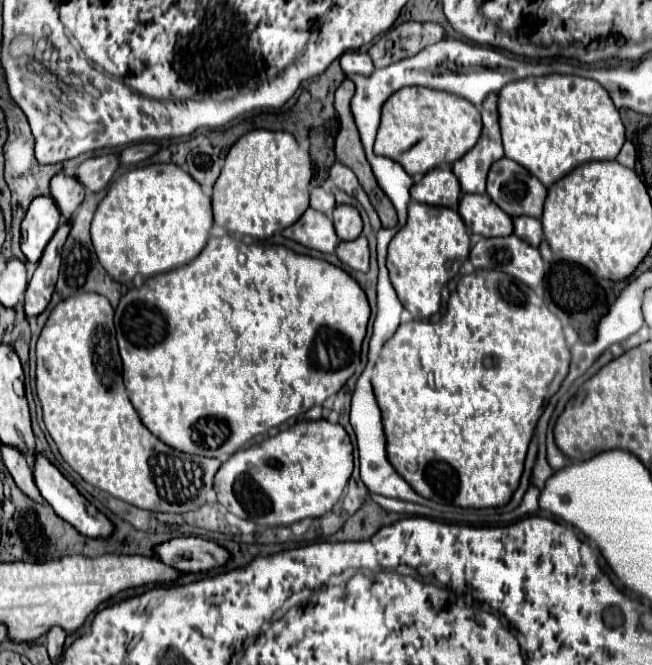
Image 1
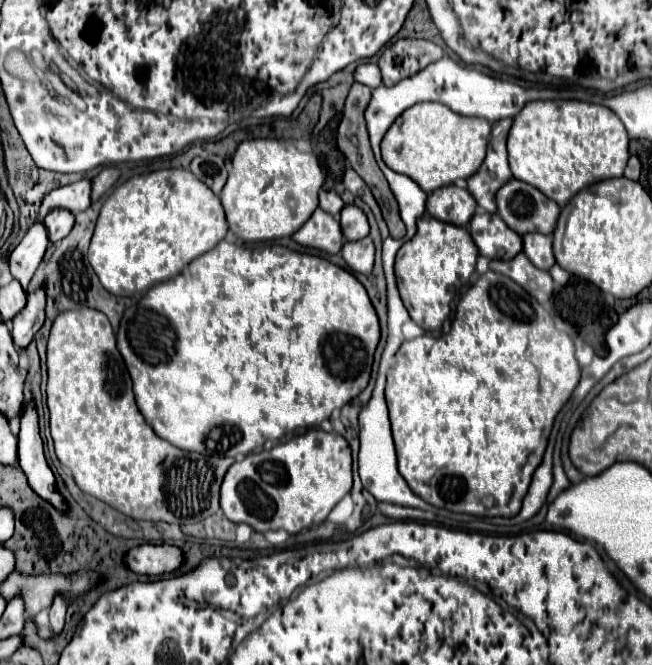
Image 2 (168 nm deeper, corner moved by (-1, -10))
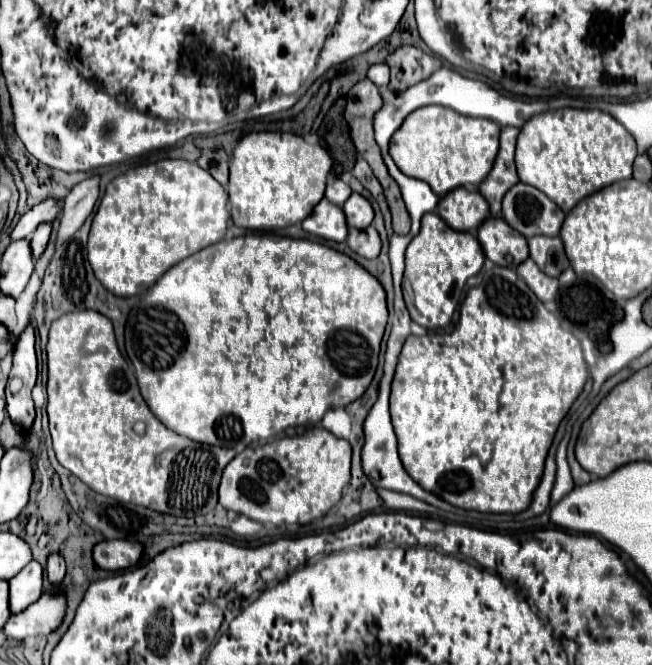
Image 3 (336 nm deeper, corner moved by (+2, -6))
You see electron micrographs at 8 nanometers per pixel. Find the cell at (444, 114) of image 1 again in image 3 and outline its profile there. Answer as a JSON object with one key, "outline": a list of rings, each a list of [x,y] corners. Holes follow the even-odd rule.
{"outline":[[[425,106],[403,122],[389,152],[401,172],[427,182],[437,196],[445,196],[461,186],[479,186],[487,178],[499,152],[499,132],[501,126],[493,120],[463,116],[443,106]]]}

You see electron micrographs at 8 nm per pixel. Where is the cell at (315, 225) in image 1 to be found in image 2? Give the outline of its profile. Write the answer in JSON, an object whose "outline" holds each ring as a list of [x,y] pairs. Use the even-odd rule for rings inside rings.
{"outline":[[[316,208],[310,220],[296,234],[292,234],[292,240],[306,248],[316,248],[326,254],[338,254],[342,246],[342,230],[336,218]]]}

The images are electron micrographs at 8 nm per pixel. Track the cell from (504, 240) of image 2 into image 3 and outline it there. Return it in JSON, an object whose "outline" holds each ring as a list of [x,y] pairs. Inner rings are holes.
{"outline":[[[489,218],[489,222],[477,230],[477,238],[485,250],[485,256],[497,266],[507,266],[507,256],[513,258],[513,266],[529,258],[527,238],[513,230],[503,218]]]}

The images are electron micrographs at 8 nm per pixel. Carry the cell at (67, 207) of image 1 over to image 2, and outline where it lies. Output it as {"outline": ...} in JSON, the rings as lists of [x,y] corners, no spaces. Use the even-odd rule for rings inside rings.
{"outline":[[[50,210],[44,218],[44,226],[48,230],[50,242],[62,240],[64,236],[68,236],[68,232],[74,226],[74,214],[70,214],[68,210]]]}

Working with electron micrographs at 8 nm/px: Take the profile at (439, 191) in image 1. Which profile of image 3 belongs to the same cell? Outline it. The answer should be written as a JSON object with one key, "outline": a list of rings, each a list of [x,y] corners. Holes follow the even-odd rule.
{"outline":[[[457,188],[445,194],[437,204],[437,214],[461,232],[477,230],[489,216],[489,202],[477,188]]]}

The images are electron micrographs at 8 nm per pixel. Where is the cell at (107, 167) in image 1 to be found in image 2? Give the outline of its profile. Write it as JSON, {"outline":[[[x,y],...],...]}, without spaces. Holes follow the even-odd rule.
{"outline":[[[82,178],[74,184],[52,190],[42,202],[40,216],[46,216],[52,208],[68,208],[74,214],[78,214],[80,210],[86,210],[90,206],[92,206],[92,180]]]}

